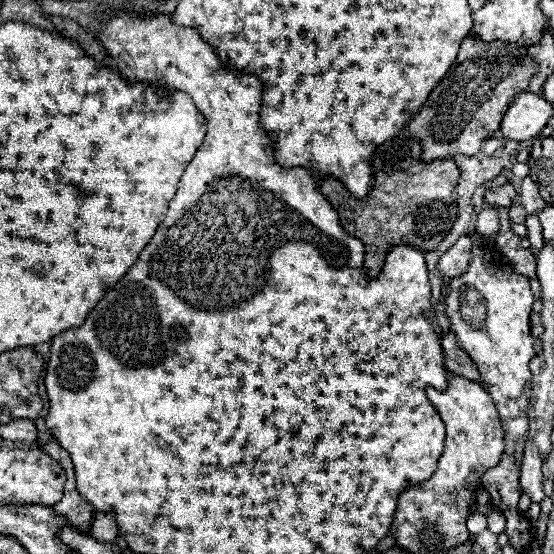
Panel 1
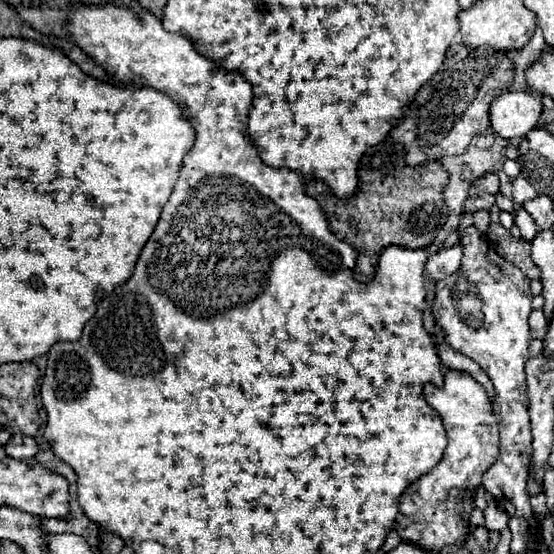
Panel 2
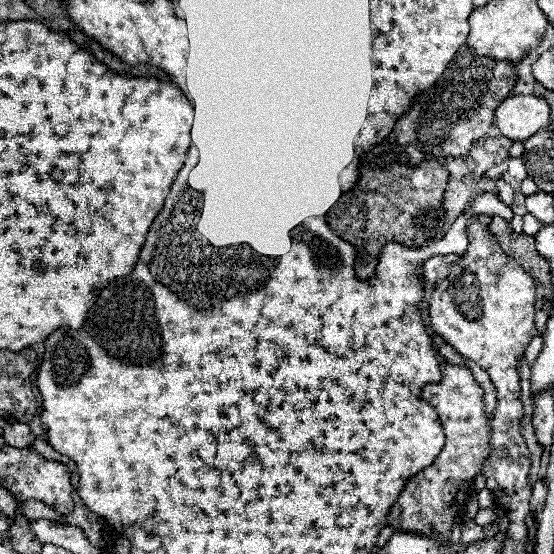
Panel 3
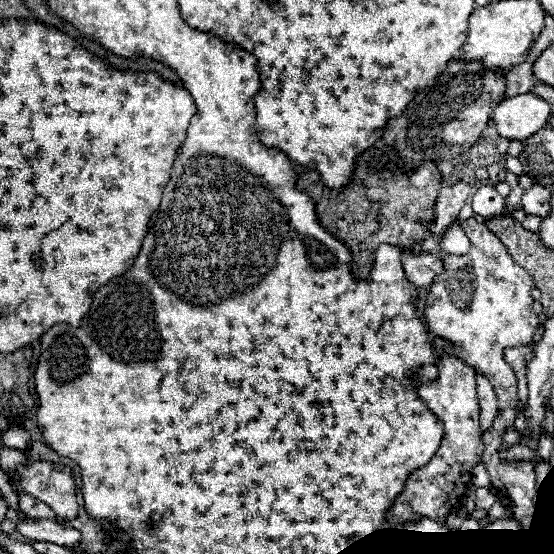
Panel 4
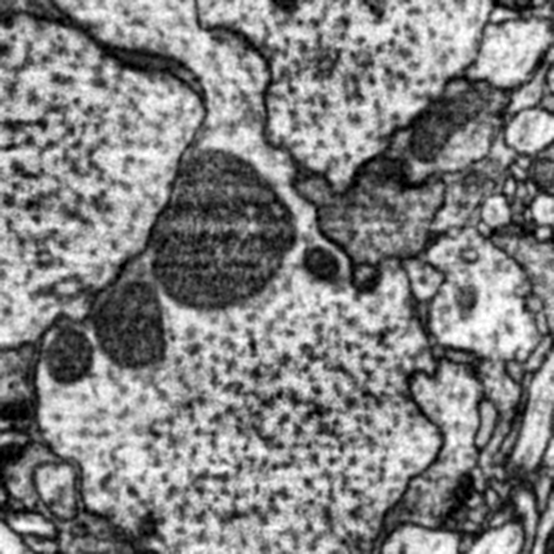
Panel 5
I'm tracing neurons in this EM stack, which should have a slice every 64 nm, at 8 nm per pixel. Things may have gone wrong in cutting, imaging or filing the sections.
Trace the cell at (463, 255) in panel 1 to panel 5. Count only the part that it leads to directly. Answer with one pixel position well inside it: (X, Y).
(425, 280)

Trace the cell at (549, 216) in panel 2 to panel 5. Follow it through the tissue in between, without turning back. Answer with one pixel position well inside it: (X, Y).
(545, 208)

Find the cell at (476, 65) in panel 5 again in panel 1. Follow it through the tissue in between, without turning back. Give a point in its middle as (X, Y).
(514, 16)

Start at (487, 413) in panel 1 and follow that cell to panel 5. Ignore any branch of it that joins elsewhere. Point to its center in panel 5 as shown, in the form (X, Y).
(451, 397)

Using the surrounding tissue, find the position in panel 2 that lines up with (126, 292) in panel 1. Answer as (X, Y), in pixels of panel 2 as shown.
(123, 303)

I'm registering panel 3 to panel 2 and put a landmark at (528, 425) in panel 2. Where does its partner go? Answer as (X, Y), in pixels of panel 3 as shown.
(527, 427)

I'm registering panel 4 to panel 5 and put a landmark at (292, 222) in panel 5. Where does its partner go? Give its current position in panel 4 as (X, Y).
(284, 215)

